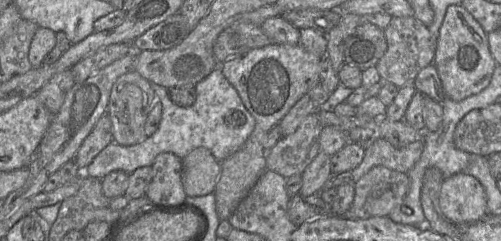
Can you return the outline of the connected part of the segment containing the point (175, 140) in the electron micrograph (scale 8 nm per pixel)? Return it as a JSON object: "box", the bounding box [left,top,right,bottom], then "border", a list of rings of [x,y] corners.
{"box":[81,66,255,180],"border":[[[221,66],[197,83],[196,100],[189,107],[176,105],[165,87],[154,83],[151,86],[162,104],[162,118],[157,131],[145,141],[132,146],[122,146],[112,141],[95,156],[86,169],[81,169],[85,175],[102,180],[112,171],[122,170],[131,174],[140,167],[152,166],[160,153],[170,152],[183,159],[199,147],[209,149],[219,162],[223,162],[243,146],[255,128],[253,115],[224,76]]]}

